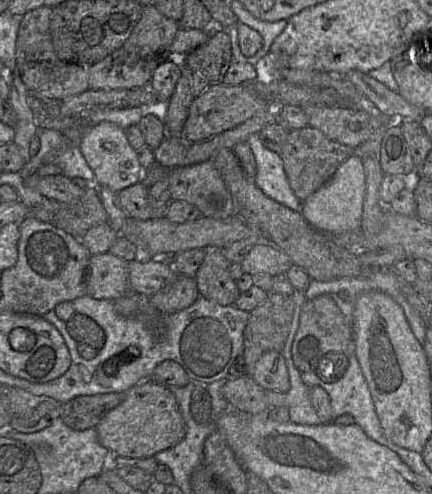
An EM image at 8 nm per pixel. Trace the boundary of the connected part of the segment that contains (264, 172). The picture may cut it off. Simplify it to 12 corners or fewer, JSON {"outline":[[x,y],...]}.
{"outline":[[259,134],[247,142],[256,160],[256,185],[269,198],[301,213],[281,155]]}

